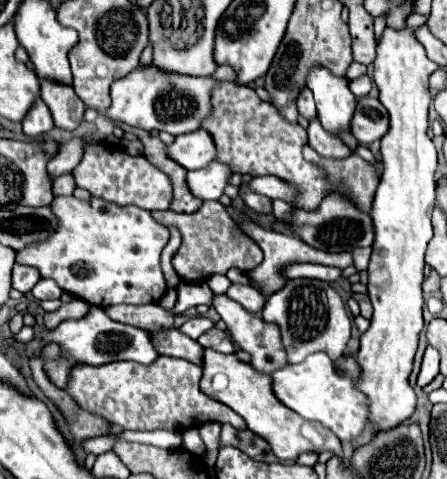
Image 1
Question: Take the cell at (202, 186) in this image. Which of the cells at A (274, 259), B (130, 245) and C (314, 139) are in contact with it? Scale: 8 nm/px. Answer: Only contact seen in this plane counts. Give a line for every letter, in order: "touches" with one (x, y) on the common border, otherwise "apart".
A: apart
B: apart
C: apart

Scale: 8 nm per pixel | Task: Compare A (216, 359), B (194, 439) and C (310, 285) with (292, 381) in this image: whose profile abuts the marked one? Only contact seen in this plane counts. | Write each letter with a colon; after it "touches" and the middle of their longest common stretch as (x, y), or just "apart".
A: touches (299, 414)
B: apart
C: touches (319, 351)

